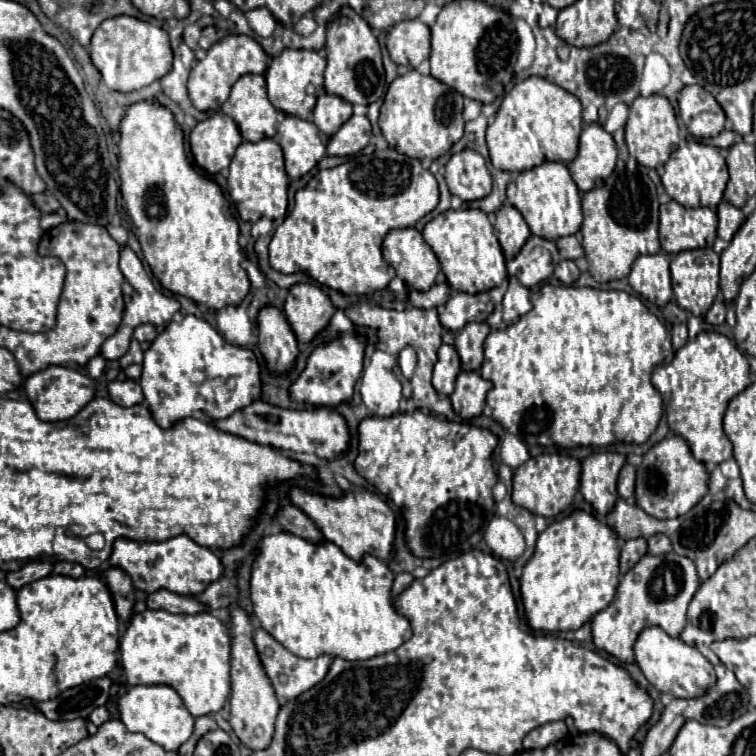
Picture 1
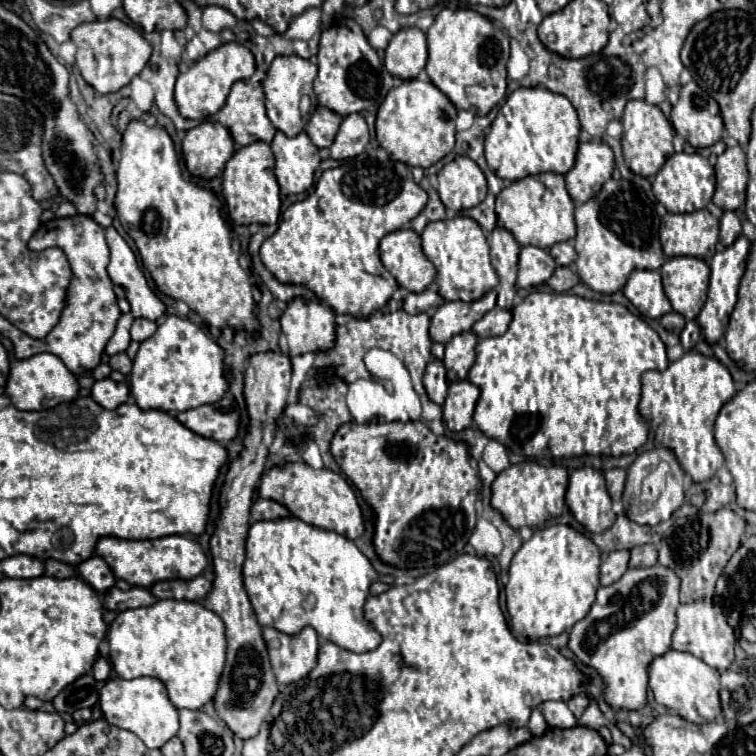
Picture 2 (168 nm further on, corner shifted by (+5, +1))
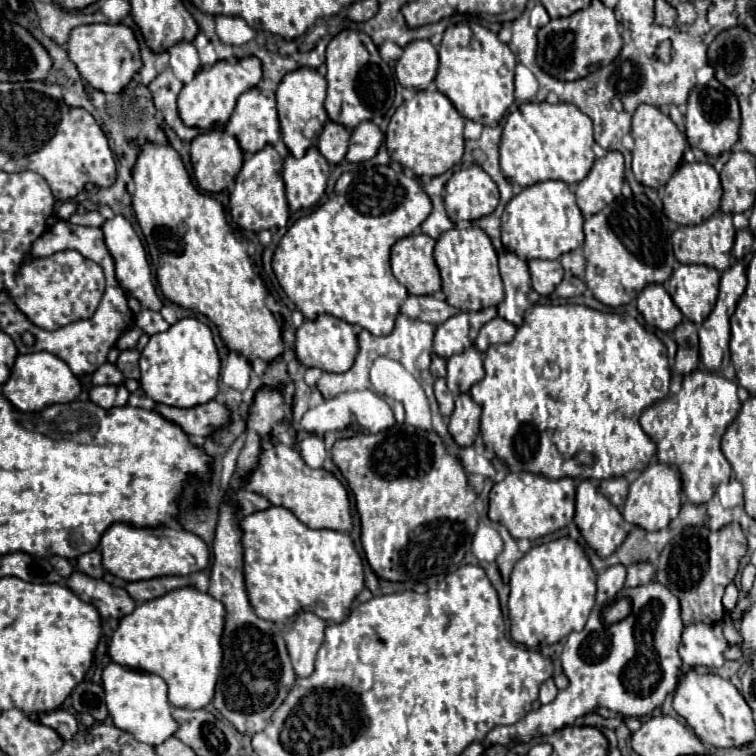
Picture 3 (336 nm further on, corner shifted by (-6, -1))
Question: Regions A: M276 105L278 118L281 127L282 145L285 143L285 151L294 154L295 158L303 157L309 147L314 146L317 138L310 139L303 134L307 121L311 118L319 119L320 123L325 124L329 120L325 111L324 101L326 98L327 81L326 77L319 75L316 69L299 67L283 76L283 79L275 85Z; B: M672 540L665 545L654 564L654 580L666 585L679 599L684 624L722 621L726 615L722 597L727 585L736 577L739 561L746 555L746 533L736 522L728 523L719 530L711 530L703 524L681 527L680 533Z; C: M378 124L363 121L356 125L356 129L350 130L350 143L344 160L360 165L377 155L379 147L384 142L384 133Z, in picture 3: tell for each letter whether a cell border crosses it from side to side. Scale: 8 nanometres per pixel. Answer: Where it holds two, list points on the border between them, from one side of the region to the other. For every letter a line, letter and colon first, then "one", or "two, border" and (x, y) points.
A: one
B: one
C: one

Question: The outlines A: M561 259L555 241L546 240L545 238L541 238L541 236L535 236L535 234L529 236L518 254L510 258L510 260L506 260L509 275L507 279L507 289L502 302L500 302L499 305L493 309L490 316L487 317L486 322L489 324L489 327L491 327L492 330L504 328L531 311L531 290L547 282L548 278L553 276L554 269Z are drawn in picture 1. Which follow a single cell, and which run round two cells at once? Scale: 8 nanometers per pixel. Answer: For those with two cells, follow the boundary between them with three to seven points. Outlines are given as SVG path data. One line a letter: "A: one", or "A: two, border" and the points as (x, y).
A: two, border (509, 276), (514, 275), (531, 289)

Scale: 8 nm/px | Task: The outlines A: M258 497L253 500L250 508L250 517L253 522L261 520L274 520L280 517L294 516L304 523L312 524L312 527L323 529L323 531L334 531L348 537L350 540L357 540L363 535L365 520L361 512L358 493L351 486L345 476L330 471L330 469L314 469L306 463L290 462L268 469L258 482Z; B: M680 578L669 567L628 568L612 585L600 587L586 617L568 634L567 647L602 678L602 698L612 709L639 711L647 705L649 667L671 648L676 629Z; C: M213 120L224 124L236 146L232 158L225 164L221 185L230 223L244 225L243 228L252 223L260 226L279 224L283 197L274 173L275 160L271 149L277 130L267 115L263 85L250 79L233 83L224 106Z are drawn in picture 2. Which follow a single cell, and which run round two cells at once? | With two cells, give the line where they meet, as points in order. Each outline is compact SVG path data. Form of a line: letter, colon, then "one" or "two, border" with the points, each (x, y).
A: two, border (260, 497), (271, 498), (279, 502), (290, 515)
B: one
C: two, border (270, 144), (263, 140), (256, 140), (236, 147)

